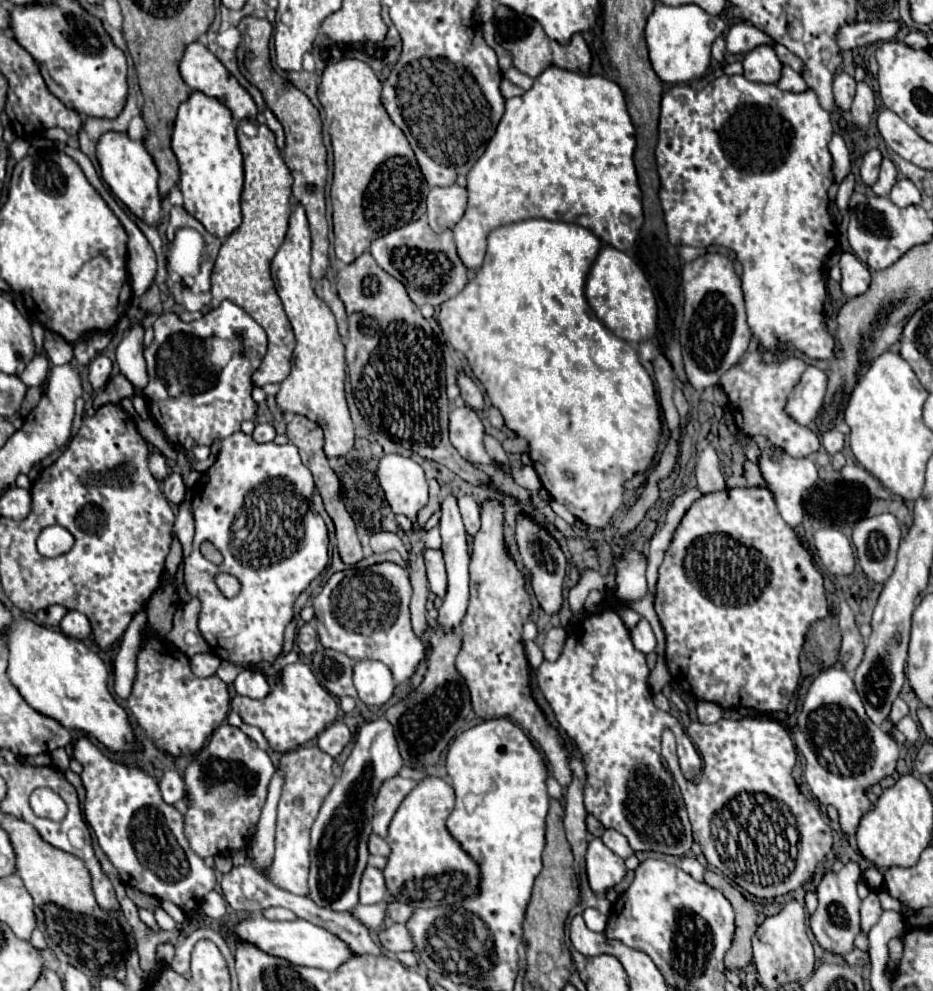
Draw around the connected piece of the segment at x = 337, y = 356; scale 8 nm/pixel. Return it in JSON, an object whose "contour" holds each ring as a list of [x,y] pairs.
{"contour":[[[296,204],[284,244],[278,248],[272,260],[272,274],[276,280],[278,296],[282,298],[286,316],[296,334],[296,348],[292,356],[292,372],[280,384],[276,402],[282,412],[304,414],[306,418],[318,422],[324,428],[326,436],[326,456],[344,456],[354,446],[354,424],[348,412],[344,398],[344,380],[346,380],[346,362],[344,362],[344,344],[336,328],[332,310],[322,302],[312,288],[310,278],[310,228],[304,214],[304,206]]]}

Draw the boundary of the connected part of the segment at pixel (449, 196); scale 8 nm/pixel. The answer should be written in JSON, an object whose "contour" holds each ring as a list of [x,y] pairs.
{"contour":[[[452,184],[446,188],[432,188],[426,204],[428,204],[428,224],[434,232],[444,232],[454,228],[454,224],[462,218],[466,212],[468,194],[466,188]]]}

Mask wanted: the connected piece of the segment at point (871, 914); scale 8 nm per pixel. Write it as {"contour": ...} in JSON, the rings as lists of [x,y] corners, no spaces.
{"contour":[[[870,892],[870,894],[862,900],[860,914],[862,914],[862,934],[866,936],[866,934],[870,932],[870,928],[878,922],[880,914],[882,914],[882,906],[880,906],[880,902],[878,902],[876,892]]]}

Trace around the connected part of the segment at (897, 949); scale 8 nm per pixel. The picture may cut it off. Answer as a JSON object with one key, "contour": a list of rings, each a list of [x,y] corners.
{"contour":[[[894,938],[888,942],[888,948],[890,948],[890,970],[898,968],[900,964],[900,958],[902,958],[902,940],[900,938]]]}

